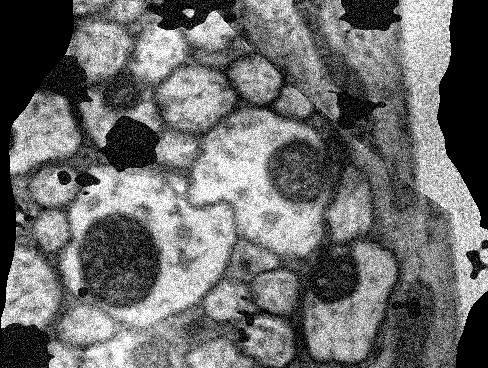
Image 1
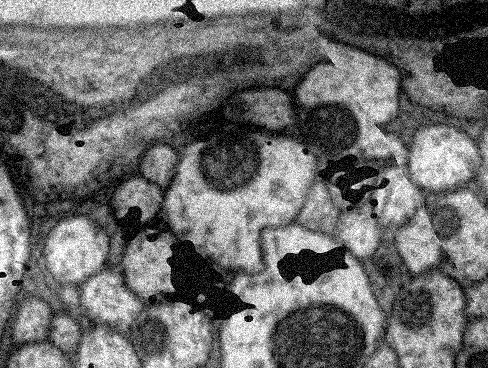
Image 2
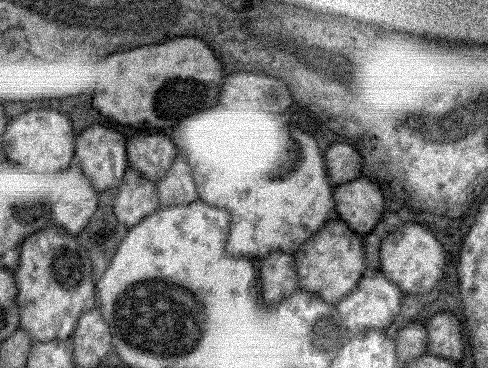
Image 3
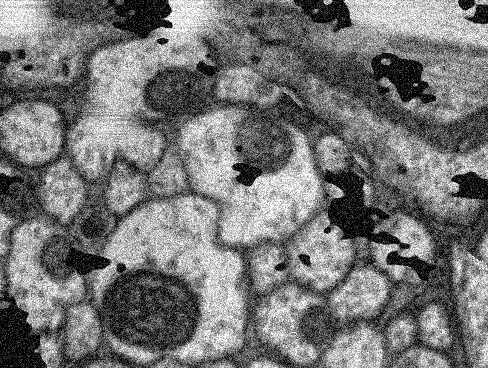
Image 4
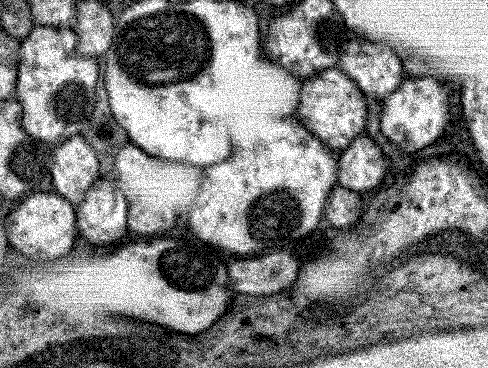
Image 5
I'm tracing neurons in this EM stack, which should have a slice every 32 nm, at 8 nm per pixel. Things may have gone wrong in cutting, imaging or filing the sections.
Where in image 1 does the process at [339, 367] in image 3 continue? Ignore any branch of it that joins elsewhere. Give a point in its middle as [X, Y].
[98, 47]

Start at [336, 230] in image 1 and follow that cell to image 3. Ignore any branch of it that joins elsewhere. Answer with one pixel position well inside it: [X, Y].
[258, 93]

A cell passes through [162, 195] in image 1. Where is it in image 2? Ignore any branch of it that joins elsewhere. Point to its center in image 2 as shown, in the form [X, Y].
[308, 323]

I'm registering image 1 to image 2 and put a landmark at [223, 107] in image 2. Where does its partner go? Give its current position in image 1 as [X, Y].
[353, 164]

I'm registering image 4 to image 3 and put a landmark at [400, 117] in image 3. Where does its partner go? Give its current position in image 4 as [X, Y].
[410, 126]

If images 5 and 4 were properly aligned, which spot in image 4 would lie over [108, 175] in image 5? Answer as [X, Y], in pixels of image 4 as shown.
[97, 183]

